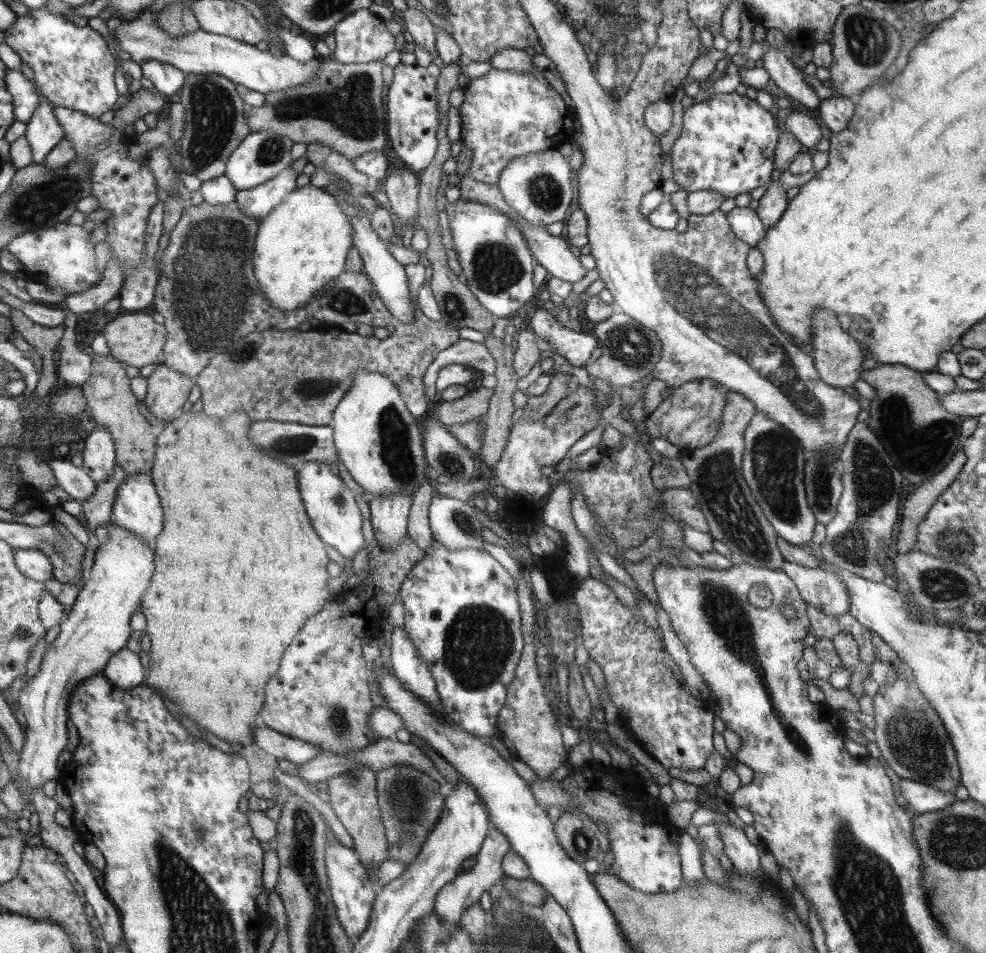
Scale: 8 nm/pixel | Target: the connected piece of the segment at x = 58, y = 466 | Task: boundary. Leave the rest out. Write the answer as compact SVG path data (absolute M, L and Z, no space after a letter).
M66 453L49 459L56 473L59 486L67 491L78 502L92 498L98 490L98 483L85 471L85 467L76 466Z

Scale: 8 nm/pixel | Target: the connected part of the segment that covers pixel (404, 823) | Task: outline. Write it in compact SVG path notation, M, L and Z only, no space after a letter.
M409 764L391 766L377 773L379 807L390 844L388 859L400 860L407 865L417 858L423 842L436 827L444 807L439 788L439 784L425 772Z

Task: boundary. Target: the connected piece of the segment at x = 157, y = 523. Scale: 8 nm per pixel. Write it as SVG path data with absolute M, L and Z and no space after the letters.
M151 474L128 475L126 477L121 490L118 490L113 522L124 526L132 536L140 538L146 546L155 549L157 538L164 528L164 506L161 504L161 497L158 496Z

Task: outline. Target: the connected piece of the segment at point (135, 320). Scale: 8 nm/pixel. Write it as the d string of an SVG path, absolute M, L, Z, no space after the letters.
M125 313L107 324L104 334L111 356L139 369L159 362L158 356L162 354L162 348L165 348L168 341L167 328L162 324L156 324L148 314Z

